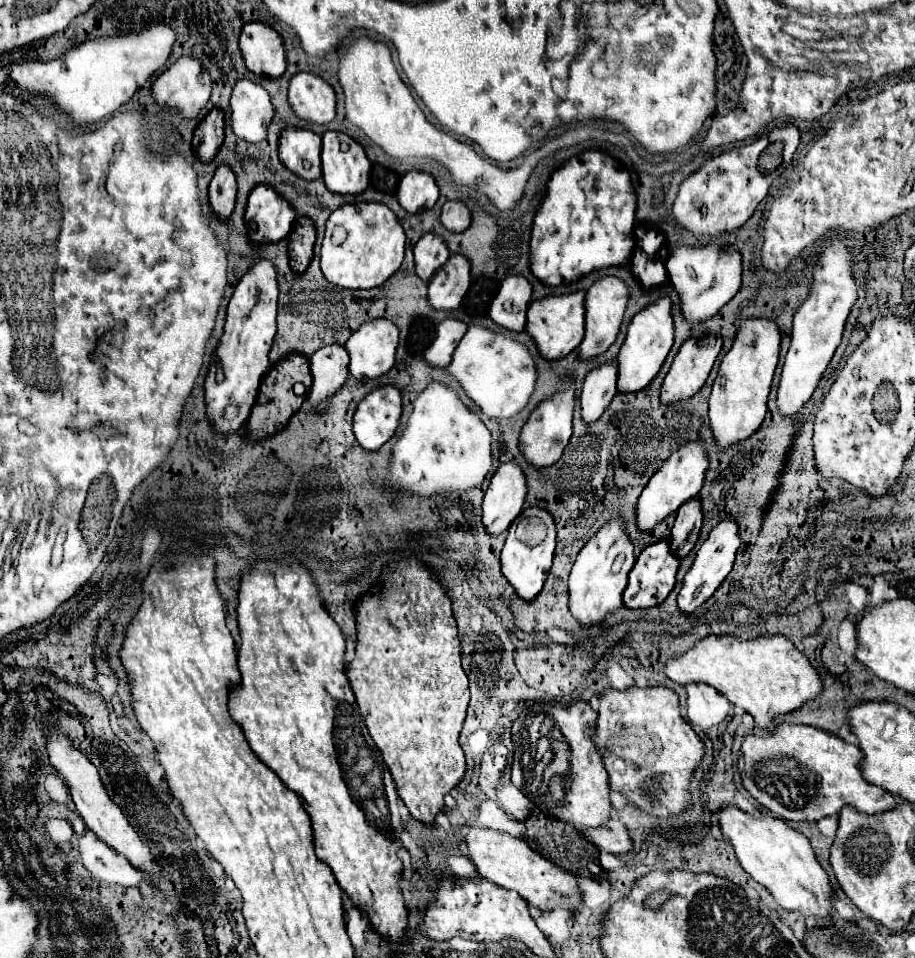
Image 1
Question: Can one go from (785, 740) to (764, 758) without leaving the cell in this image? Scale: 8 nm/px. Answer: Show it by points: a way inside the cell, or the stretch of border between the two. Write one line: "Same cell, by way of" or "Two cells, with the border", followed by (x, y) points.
Same cell, by way of (775, 749)

